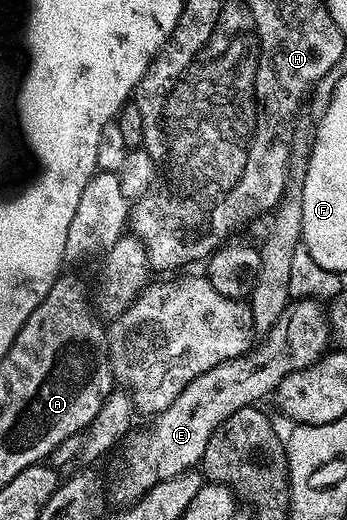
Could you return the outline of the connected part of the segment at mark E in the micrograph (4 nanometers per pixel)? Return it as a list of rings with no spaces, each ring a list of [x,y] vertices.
[[[295,302],[295,324],[291,324],[291,328],[295,328],[295,340],[299,340],[299,344],[295,344],[295,340],[291,340],[291,356],[287,356],[287,360],[279,360],[279,364],[267,364],[267,368],[263,368],[263,372],[255,372],[255,376],[247,376],[247,380],[239,380],[239,372],[227,372],[227,368],[222,364],[217,365],[216,368],[210,368],[208,372],[201,373],[197,378],[193,378],[193,382],[185,385],[177,394],[175,401],[150,421],[155,440],[149,440],[149,446],[155,446],[155,452],[159,456],[163,456],[161,470],[163,470],[163,466],[169,464],[171,473],[174,476],[180,476],[182,472],[194,469],[203,459],[205,446],[209,446],[209,438],[215,433],[216,428],[220,428],[232,414],[237,410],[254,405],[259,402],[255,400],[261,399],[262,396],[267,395],[268,397],[275,385],[287,373],[296,372],[298,368],[308,368],[320,359],[325,350],[323,343],[327,344],[329,340],[329,326],[324,309],[321,310],[318,306],[320,305],[315,302]]]

